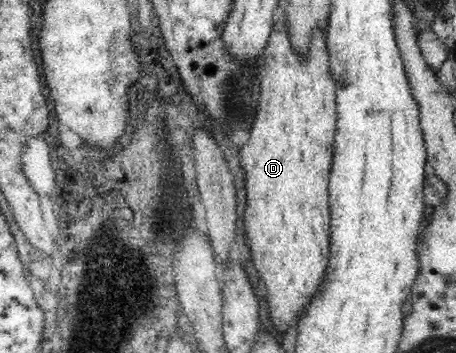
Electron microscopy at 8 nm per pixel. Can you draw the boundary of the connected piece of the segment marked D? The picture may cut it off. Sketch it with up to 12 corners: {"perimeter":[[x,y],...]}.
{"perimeter":[[270,31],[245,231],[278,331],[330,263],[327,32]]}

